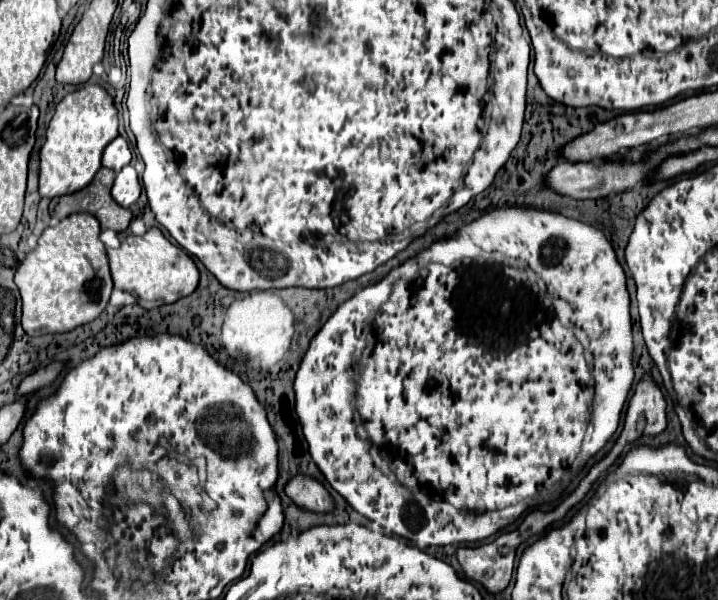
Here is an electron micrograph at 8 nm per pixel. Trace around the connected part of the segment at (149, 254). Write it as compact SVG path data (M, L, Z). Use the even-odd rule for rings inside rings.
M151 228L143 236L127 236L117 250L107 250L107 256L115 288L135 294L139 306L147 310L173 304L179 298L189 296L199 284L199 270L193 258L179 246L171 244L159 228Z

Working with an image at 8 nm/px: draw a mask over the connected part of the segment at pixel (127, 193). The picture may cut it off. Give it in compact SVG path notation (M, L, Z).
M125 166L121 172L117 172L117 178L115 178L115 184L113 184L113 198L117 204L129 208L131 204L135 204L141 196L141 182L139 182L139 176L135 172L133 166Z

